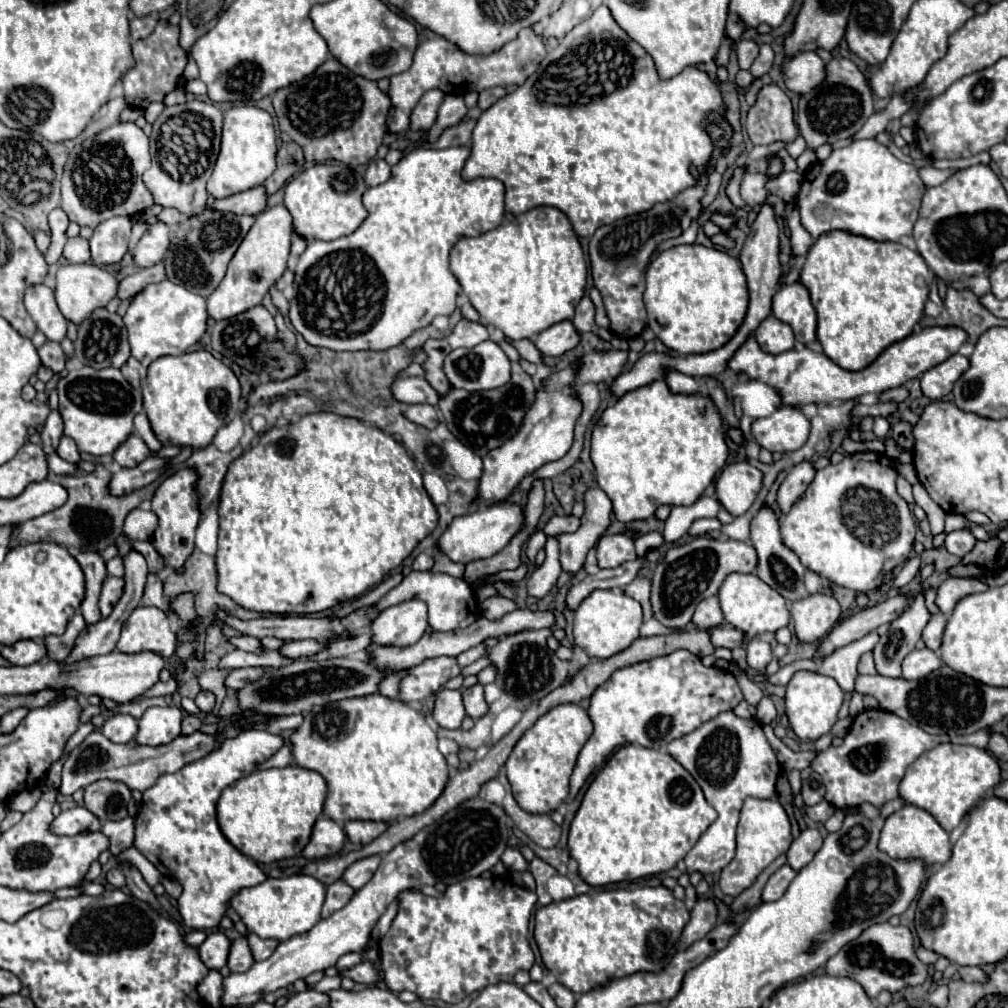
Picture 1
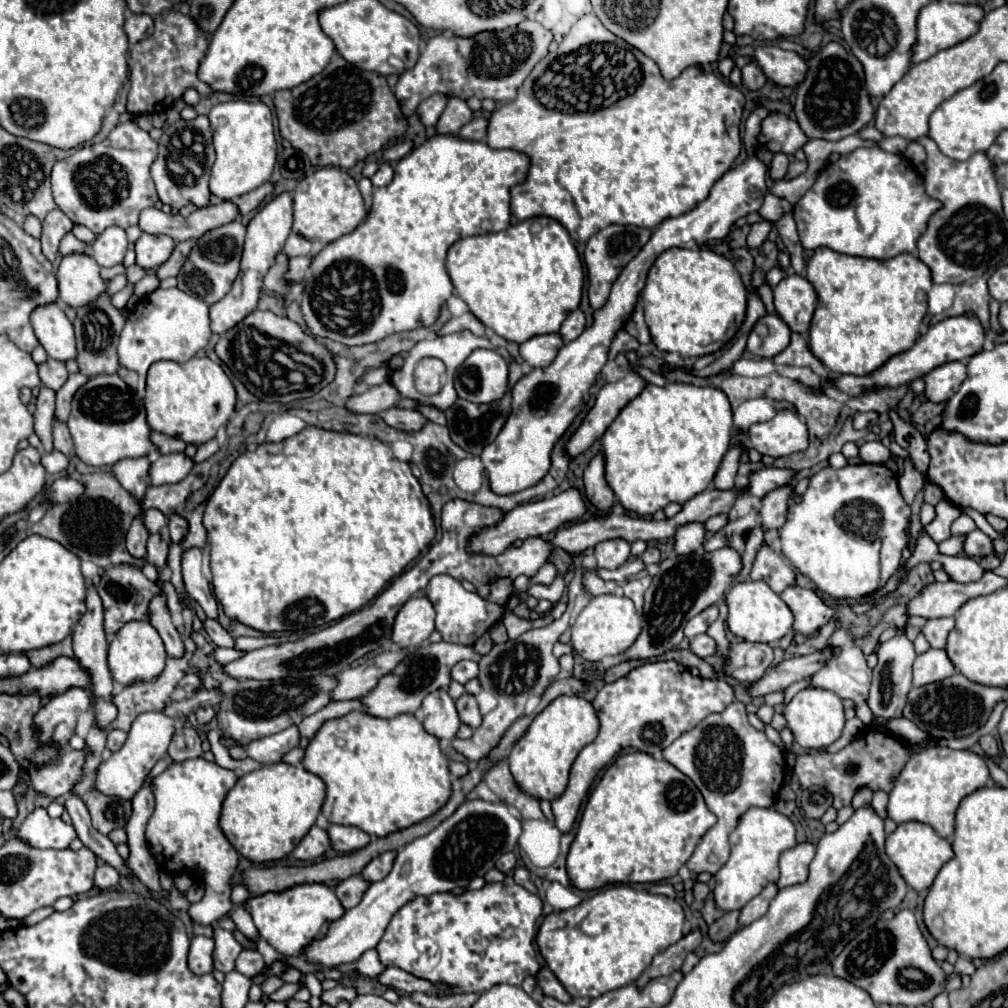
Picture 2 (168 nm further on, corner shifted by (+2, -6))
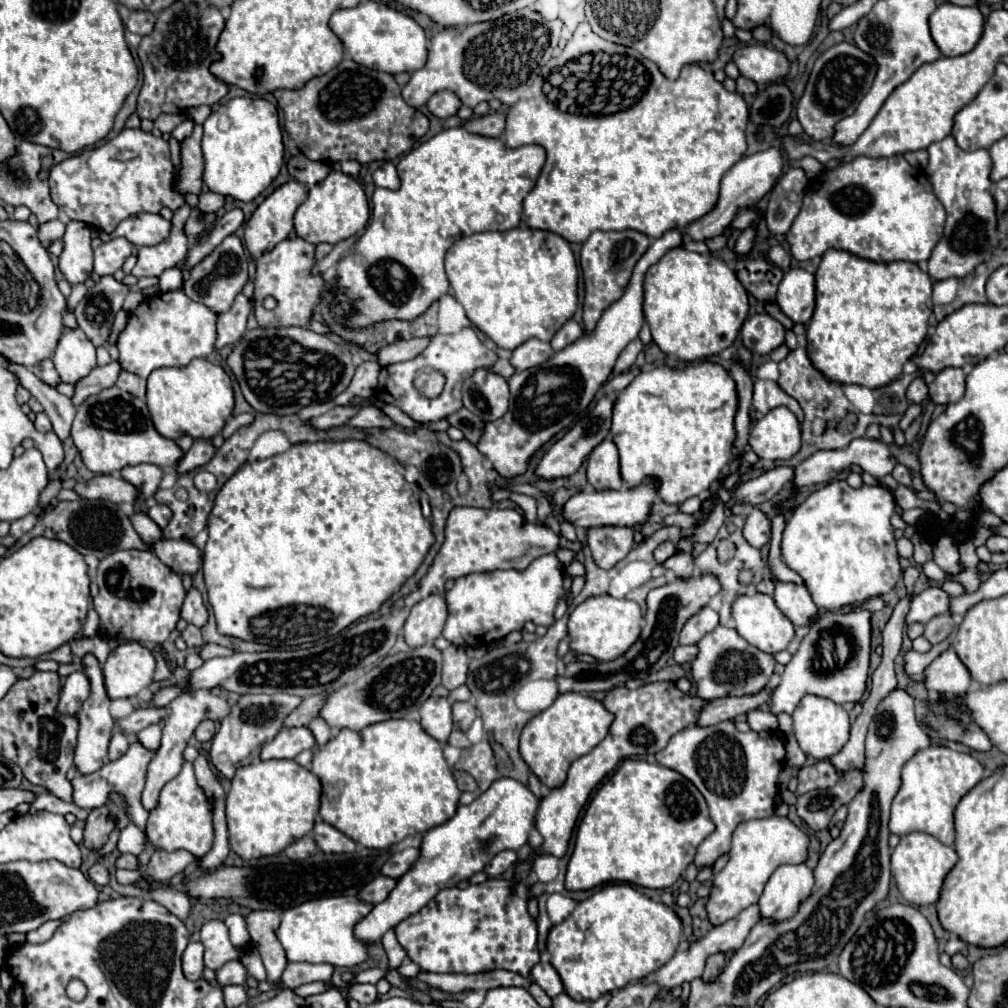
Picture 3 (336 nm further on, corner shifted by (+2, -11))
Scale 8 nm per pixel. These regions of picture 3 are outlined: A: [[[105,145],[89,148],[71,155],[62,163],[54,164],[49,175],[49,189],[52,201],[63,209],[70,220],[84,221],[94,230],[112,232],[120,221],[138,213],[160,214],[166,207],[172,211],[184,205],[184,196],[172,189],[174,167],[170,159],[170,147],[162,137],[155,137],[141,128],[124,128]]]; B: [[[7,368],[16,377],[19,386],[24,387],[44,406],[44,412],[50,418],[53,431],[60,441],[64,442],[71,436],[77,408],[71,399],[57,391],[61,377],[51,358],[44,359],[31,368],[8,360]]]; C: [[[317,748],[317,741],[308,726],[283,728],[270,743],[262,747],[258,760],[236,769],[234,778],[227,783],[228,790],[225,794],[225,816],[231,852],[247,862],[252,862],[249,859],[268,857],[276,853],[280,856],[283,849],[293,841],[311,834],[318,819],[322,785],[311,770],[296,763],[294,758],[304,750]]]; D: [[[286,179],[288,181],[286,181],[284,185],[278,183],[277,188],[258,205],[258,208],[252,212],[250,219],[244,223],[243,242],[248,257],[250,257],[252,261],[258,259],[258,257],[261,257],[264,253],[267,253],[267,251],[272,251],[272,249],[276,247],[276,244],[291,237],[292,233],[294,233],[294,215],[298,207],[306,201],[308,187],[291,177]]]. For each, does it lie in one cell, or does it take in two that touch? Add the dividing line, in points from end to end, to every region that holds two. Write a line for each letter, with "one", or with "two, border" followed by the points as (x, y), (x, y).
A: one
B: two, border (31, 368), (41, 380), (56, 388)
C: two, border (259, 759), (276, 759), (293, 759)
D: one

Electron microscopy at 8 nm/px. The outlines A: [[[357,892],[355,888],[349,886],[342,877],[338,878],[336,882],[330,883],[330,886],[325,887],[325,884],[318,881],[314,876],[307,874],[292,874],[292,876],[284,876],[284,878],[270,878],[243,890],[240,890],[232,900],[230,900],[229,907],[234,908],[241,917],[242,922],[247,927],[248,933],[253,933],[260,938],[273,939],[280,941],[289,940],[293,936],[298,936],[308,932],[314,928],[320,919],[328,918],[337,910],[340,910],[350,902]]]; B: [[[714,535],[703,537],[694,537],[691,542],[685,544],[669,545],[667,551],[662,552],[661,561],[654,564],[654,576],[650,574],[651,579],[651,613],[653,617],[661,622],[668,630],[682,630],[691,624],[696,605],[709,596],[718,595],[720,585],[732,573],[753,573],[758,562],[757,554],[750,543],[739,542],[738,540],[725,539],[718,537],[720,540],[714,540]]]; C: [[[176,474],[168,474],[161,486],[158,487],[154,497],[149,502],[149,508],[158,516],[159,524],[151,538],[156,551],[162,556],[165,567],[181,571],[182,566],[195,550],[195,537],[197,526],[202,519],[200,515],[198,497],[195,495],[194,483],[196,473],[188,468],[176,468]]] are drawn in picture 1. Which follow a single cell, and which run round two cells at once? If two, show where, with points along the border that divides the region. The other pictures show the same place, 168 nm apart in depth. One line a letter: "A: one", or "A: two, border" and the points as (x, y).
A: two, border (326, 887), (325, 899), (320, 911), (321, 918)
B: one
C: one

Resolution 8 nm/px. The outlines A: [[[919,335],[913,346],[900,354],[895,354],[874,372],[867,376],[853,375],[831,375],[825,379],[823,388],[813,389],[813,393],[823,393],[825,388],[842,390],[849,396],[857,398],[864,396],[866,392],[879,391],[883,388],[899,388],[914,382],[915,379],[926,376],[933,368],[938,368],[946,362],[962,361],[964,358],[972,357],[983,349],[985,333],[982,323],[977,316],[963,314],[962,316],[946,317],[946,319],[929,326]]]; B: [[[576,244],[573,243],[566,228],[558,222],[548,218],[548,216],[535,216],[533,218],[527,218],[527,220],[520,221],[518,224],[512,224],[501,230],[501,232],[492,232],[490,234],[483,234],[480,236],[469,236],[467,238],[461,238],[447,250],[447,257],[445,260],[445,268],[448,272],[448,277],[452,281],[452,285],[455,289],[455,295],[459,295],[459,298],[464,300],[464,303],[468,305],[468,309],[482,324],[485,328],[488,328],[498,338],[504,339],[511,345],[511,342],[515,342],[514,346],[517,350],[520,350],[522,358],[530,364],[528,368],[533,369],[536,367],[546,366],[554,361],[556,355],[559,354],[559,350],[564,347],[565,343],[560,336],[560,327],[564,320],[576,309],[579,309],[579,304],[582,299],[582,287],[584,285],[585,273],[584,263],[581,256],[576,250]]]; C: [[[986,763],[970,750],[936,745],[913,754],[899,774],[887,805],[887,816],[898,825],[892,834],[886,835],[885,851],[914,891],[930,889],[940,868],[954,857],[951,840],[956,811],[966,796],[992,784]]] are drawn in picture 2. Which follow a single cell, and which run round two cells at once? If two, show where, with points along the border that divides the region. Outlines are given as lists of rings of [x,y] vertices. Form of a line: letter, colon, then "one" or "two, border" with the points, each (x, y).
A: one
B: two, border (558, 333), (545, 332), (533, 335), (517, 347)
C: two, border (898, 824), (903, 821), (922, 821), (950, 840)

